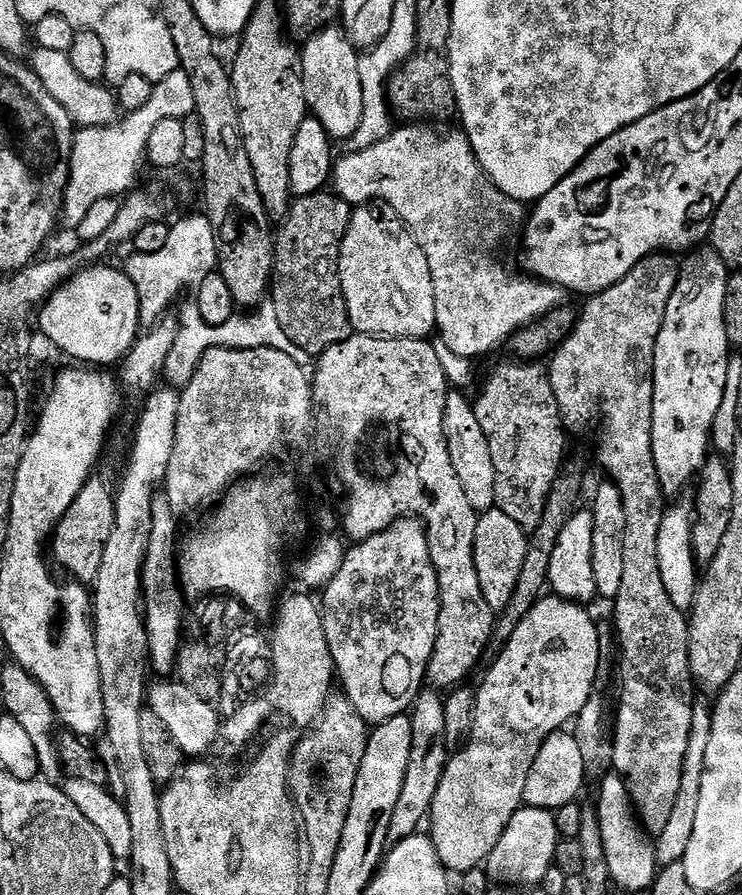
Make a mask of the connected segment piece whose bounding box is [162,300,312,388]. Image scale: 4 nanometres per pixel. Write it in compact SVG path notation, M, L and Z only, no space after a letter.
M266 300L260 305L259 309L251 311L248 315L237 312L220 327L210 326L194 302L188 303L184 307L182 314L178 316L180 322L178 338L175 339L174 349L170 350L170 355L164 363L163 377L165 381L175 388L183 388L188 385L191 378L197 372L202 358L212 348L230 349L274 349L290 355L294 362L305 368L309 367L312 357L301 347L294 346L290 338L286 337L286 332L279 325L277 310L270 300Z

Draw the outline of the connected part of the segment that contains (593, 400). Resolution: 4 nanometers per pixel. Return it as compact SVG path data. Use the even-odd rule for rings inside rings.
M653 254L646 257L626 278L619 280L614 286L610 286L605 292L595 293L592 300L585 306L584 312L579 313L575 328L571 335L555 349L551 357L552 364L547 365L548 380L554 386L554 398L558 398L560 407L560 417L564 419L565 429L569 433L584 432L591 426L595 420L600 420L600 464L608 471L607 479L618 486L622 494L622 502L626 506L626 538L624 545L624 568L626 574L622 574L622 590L618 590L614 607L616 607L616 624L614 623L614 636L618 641L618 660L620 656L620 705L616 708L616 737L613 735L610 740L610 764L615 775L620 776L626 782L626 790L632 799L632 807L636 810L636 815L645 832L655 838L666 830L670 822L670 814L674 814L674 798L678 798L678 790L682 790L682 766L686 762L686 744L690 742L690 726L694 718L696 704L692 700L694 685L692 682L692 671L690 670L690 654L688 653L688 616L670 602L670 594L666 594L666 585L662 582L662 570L658 570L658 530L662 530L662 518L666 511L666 497L660 479L658 470L654 466L654 450L652 449L652 411L654 410L654 350L658 342L658 334L662 330L662 322L666 318L666 306L670 306L670 298L678 286L680 277L681 261L672 254Z

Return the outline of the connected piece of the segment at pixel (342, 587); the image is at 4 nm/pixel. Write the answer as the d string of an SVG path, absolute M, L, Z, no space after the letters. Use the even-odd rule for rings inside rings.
M419 519L395 520L386 530L368 540L353 543L334 578L323 589L322 611L326 642L336 667L343 695L358 710L365 724L375 726L395 716L405 715L425 687L428 663L434 654L440 613L438 574L430 558L428 533Z

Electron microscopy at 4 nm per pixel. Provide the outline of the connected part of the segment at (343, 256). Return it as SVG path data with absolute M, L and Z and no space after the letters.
M373 202L353 211L346 238L342 238L340 247L340 281L342 294L346 298L346 310L357 333L397 340L422 340L436 332L434 282L430 278L430 262L416 237L409 232L408 225L388 204Z

